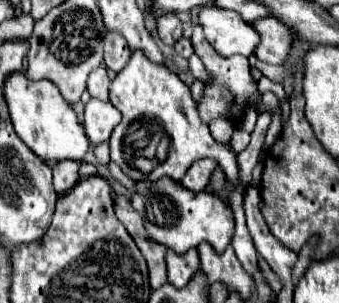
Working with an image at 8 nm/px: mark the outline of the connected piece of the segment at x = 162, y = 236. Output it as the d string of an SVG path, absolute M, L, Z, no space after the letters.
M162 177L158 181L150 179L136 181L136 191L132 193L130 203L134 211L140 213L148 235L154 241L178 253L186 253L190 247L196 247L200 241L208 241L220 253L232 241L234 235L232 209L226 203L222 203L222 199L214 199L214 195L206 191L192 193L170 177Z

